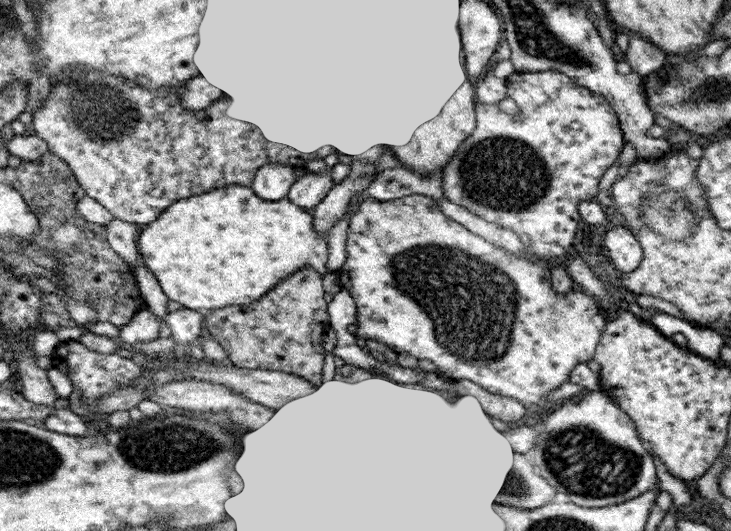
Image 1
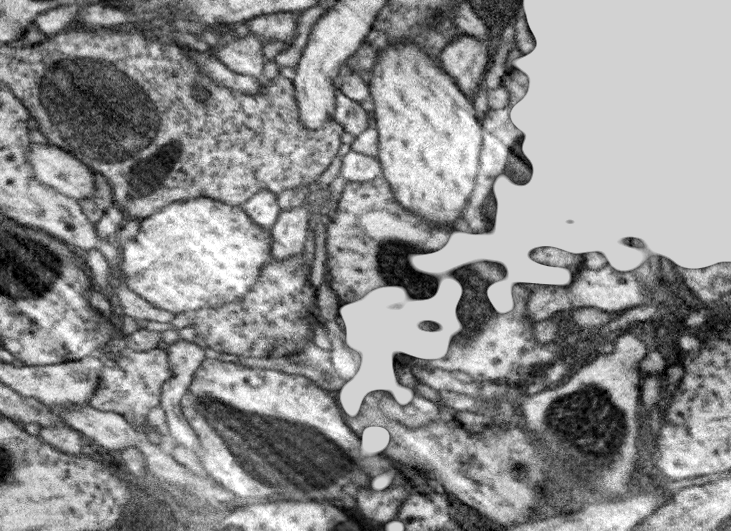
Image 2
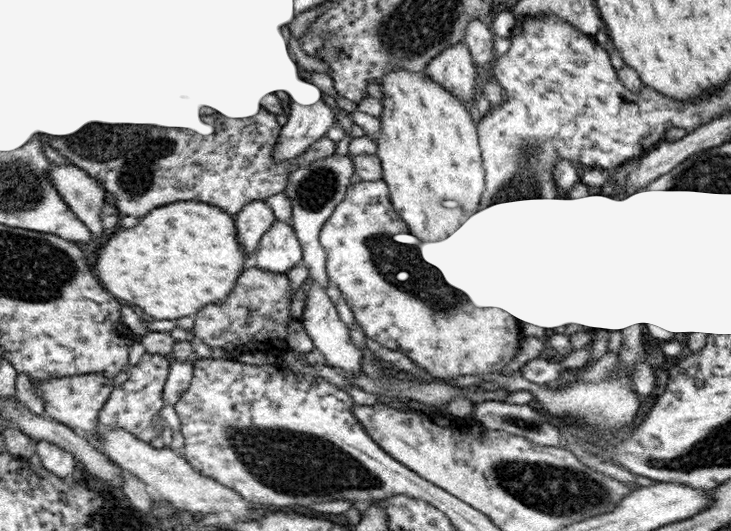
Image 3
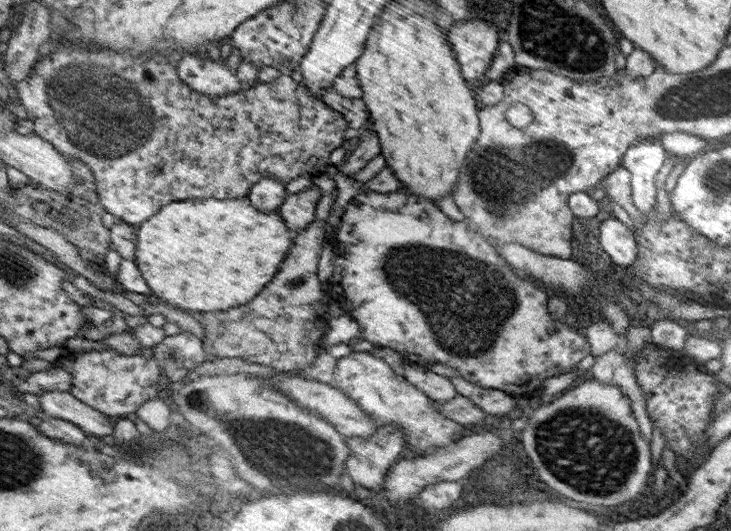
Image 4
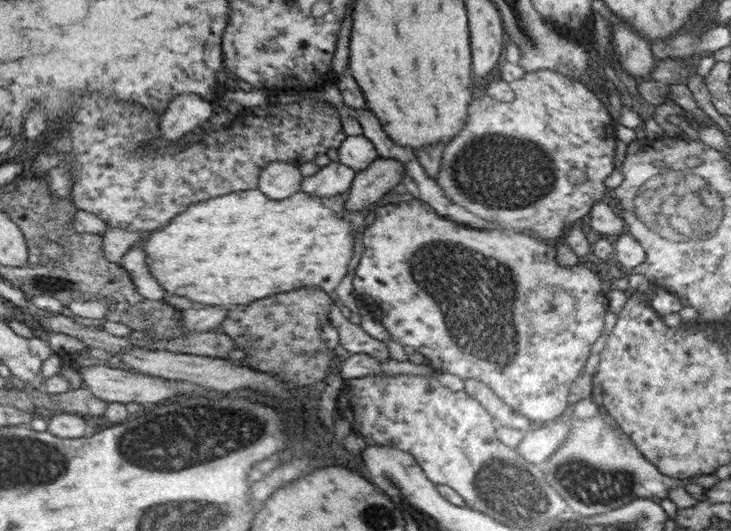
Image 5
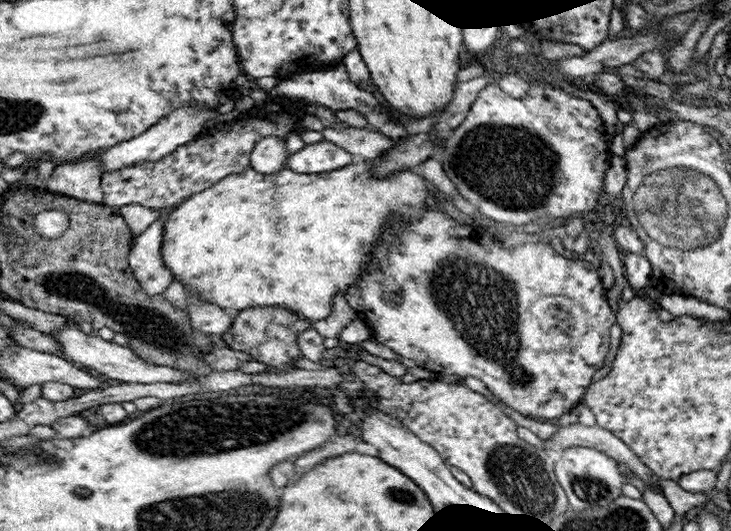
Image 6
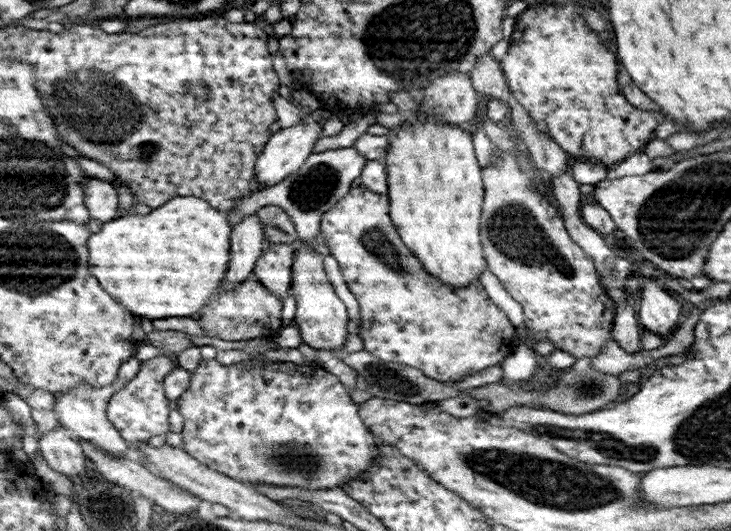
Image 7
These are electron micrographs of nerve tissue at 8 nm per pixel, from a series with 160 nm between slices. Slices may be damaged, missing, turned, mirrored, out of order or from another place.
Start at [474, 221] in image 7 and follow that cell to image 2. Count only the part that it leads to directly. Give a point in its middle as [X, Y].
[429, 138]

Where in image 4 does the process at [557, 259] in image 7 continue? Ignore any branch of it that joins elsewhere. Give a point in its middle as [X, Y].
[516, 185]

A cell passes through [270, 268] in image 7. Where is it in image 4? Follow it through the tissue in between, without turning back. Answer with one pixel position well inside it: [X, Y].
[298, 211]

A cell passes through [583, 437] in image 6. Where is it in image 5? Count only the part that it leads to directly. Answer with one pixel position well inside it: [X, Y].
[538, 446]

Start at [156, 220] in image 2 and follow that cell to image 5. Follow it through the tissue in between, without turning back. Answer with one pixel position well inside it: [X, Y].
[238, 250]

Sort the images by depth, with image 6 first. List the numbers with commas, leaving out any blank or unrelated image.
6, 5, 1, 4, 2, 3, 7

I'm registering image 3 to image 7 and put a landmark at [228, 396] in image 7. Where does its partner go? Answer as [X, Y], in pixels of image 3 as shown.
[229, 401]

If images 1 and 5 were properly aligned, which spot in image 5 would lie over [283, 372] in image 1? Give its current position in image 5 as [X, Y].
[285, 366]

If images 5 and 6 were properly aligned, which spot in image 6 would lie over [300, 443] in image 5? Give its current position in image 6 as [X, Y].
[306, 442]

